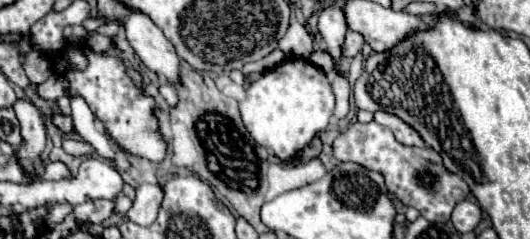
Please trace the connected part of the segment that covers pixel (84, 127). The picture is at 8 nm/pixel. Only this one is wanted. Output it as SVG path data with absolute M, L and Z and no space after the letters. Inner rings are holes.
M72 97L72 119L74 119L74 127L80 133L80 137L84 141L88 141L102 159L114 163L116 149L106 139L100 125L94 121L92 111L90 111L90 107L86 105L86 101L82 97Z

